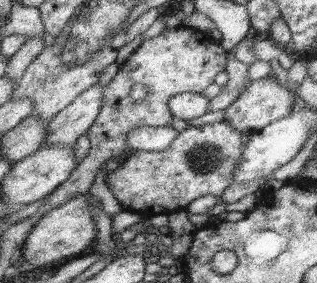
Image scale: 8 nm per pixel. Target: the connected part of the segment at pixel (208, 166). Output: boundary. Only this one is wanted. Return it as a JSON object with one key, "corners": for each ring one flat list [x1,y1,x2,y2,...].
{"corners":[[225,121,213,124,202,124,201,127,190,126,179,131,168,150,162,152,138,151,124,164,120,164,115,170,109,171,105,178,110,192,118,199,122,210,139,212,145,218,150,219,157,214,168,214,173,211,185,209,190,202,212,194,221,196,224,189,233,182,233,171,236,170,238,162,242,160,242,150,246,148,245,142,249,140,248,132,237,132,233,126]]}

